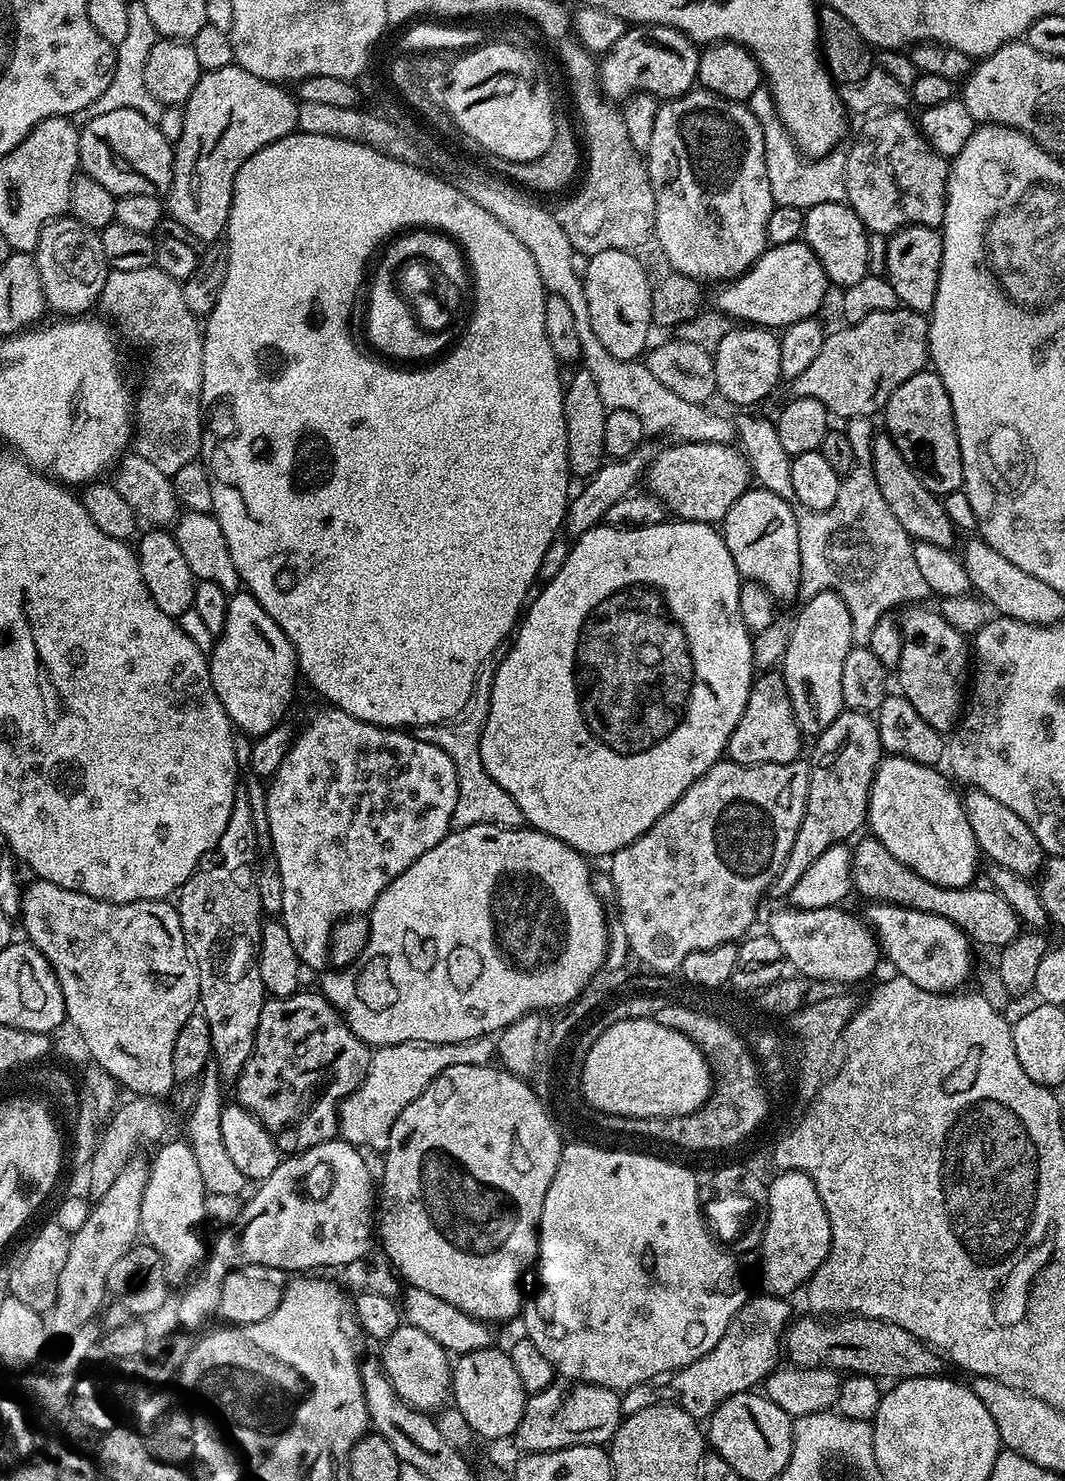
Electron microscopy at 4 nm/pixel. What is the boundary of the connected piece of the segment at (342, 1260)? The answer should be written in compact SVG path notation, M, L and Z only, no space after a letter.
M342 1138L334 1140L327 1140L326 1143L319 1143L318 1146L308 1148L306 1151L291 1155L286 1159L283 1159L278 1168L274 1170L273 1174L270 1174L270 1178L261 1181L259 1188L254 1196L241 1207L239 1217L235 1223L230 1226L221 1229L216 1235L217 1238L213 1242L211 1241L205 1262L201 1265L199 1272L190 1281L187 1281L183 1285L183 1292L176 1304L176 1316L181 1324L188 1330L194 1330L195 1327L204 1323L211 1315L214 1316L220 1306L222 1282L225 1281L225 1275L232 1272L234 1269L240 1269L246 1265L264 1265L267 1268L278 1269L281 1272L287 1272L287 1270L294 1270L293 1272L308 1272L311 1270L320 1270L316 1268L328 1268L330 1266L337 1266L337 1268L343 1267L345 1264L349 1264L352 1261L365 1259L372 1246L370 1246L370 1240L374 1238L374 1215L376 1212L376 1186L373 1180L372 1174L368 1168L368 1164L363 1157L365 1156L355 1145L346 1143Z

